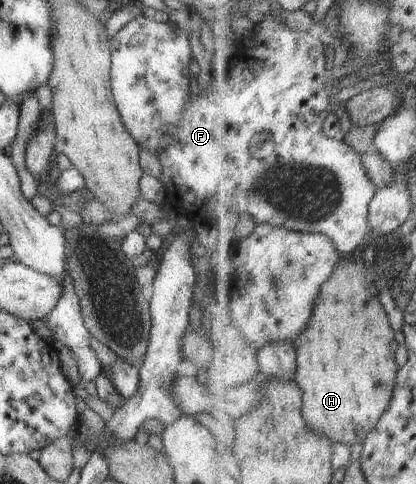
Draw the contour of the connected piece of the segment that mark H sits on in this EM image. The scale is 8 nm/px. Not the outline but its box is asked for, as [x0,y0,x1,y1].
[293,257,398,446]

